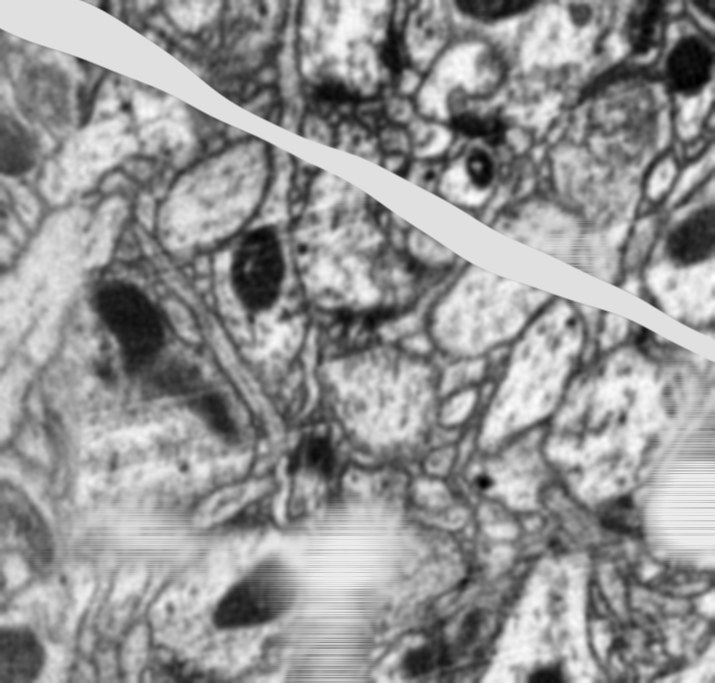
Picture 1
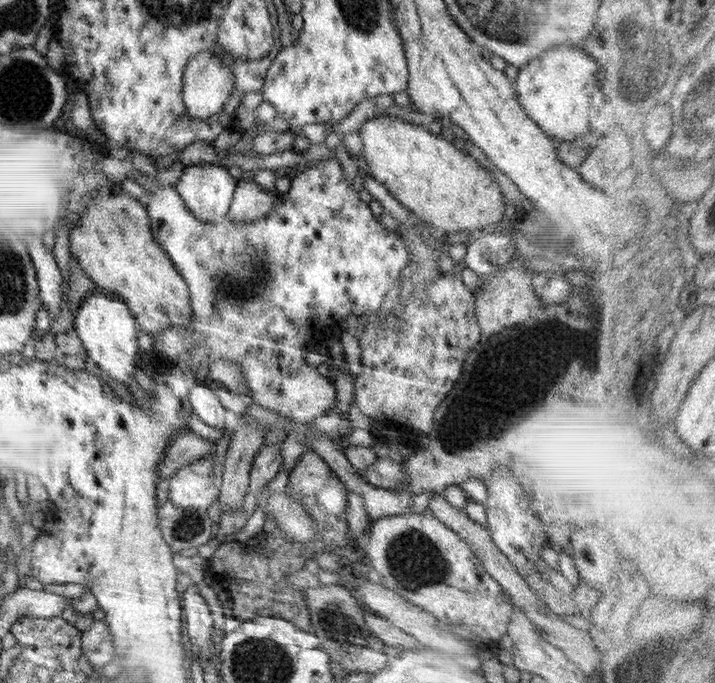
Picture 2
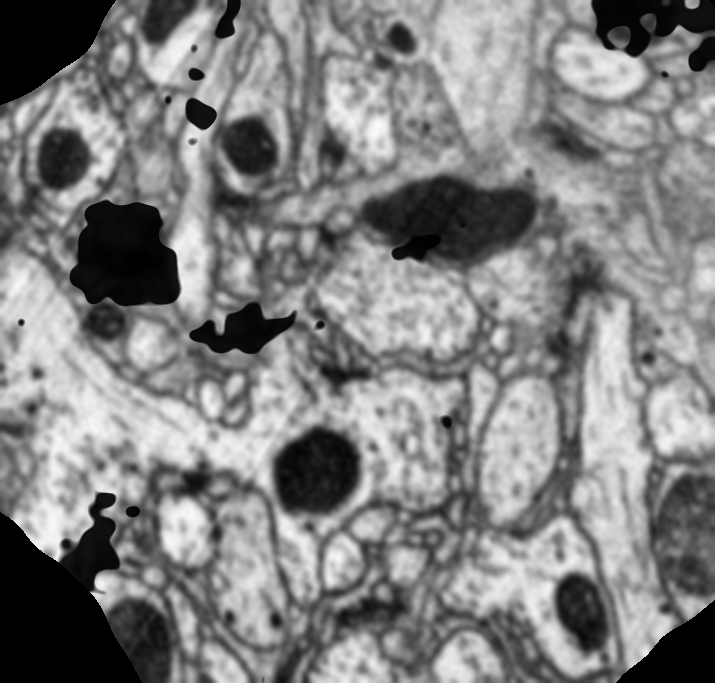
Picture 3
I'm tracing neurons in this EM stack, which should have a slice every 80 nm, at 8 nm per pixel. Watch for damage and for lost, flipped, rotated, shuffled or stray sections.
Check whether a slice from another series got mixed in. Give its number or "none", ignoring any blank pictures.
none

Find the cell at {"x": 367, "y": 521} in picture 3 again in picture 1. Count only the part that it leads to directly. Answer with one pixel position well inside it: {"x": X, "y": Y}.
{"x": 434, "y": 252}

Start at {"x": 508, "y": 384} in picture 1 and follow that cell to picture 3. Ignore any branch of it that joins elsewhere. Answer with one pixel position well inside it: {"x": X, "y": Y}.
{"x": 185, "y": 535}

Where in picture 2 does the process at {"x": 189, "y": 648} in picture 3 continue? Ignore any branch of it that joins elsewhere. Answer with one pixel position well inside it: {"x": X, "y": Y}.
{"x": 49, "y": 282}

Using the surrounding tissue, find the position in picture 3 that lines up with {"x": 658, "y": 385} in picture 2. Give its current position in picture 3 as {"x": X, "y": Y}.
{"x": 562, "y": 114}

